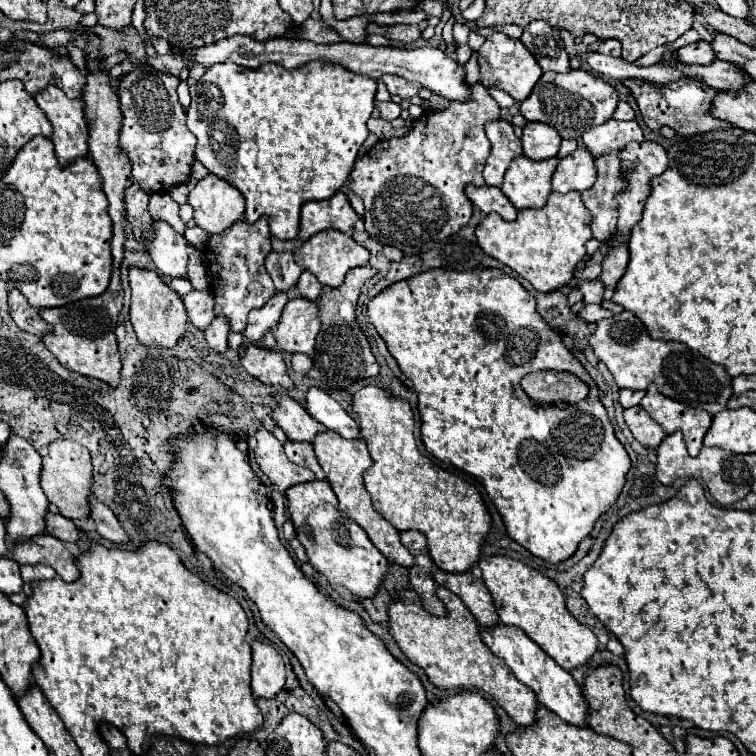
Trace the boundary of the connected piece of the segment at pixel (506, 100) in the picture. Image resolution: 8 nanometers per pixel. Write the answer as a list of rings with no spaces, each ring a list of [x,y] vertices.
[[[487,87],[487,89],[501,108],[511,107],[514,104],[514,99],[507,92],[497,89],[496,87]]]

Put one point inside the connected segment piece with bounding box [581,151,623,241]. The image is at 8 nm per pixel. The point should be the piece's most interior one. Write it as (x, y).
(600, 199)

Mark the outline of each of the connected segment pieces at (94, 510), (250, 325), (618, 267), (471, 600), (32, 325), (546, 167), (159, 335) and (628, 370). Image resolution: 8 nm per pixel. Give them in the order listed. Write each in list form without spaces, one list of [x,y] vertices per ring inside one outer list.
[[[95,497],[89,499],[91,501],[91,519],[95,521],[95,527],[97,527],[97,533],[111,541],[111,543],[129,543],[129,535],[123,531],[121,523],[117,521],[117,517],[113,515],[113,511],[109,511],[109,507],[105,507],[103,503],[97,503]]]
[[[275,293],[273,299],[269,299],[269,303],[265,307],[261,307],[257,311],[251,311],[243,335],[253,343],[261,341],[263,335],[277,325],[285,303],[287,303],[287,295],[285,293]]]
[[[627,245],[617,247],[617,251],[611,251],[611,253],[609,253],[609,257],[605,259],[605,263],[603,263],[603,271],[601,271],[599,279],[601,279],[607,287],[615,289],[615,287],[617,287],[617,283],[619,283],[619,279],[625,275],[627,261],[629,261]]]
[[[437,571],[435,581],[441,587],[447,587],[451,593],[459,595],[463,599],[463,603],[467,605],[467,609],[475,615],[475,619],[481,627],[493,627],[499,623],[495,601],[491,597],[491,593],[485,587],[485,583],[481,579],[477,579],[475,575]]]
[[[17,289],[9,291],[9,311],[11,311],[11,317],[15,319],[15,323],[27,333],[43,337],[49,331],[53,331],[53,327],[41,319],[39,311],[35,307],[31,307]]]
[[[517,157],[505,171],[501,191],[517,209],[541,209],[551,195],[551,177],[557,167],[557,157],[545,161],[531,161]]]
[[[131,269],[131,325],[137,333],[137,339],[145,347],[175,347],[177,341],[185,335],[187,315],[181,297],[167,285],[163,279],[149,269]]]
[[[621,311],[611,319],[597,323],[597,331],[589,337],[589,343],[621,389],[627,387],[633,391],[647,391],[649,383],[655,383],[665,397],[681,401],[693,409],[705,409],[711,415],[727,409],[727,401],[733,395],[731,377],[721,365],[711,363],[685,343],[651,339],[645,325],[629,311]]]

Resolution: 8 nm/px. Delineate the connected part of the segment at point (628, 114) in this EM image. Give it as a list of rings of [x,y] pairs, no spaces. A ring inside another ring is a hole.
[[[621,101],[621,103],[617,105],[615,113],[613,113],[613,119],[617,119],[617,121],[629,121],[629,119],[635,119],[635,111],[631,109],[629,103]]]

